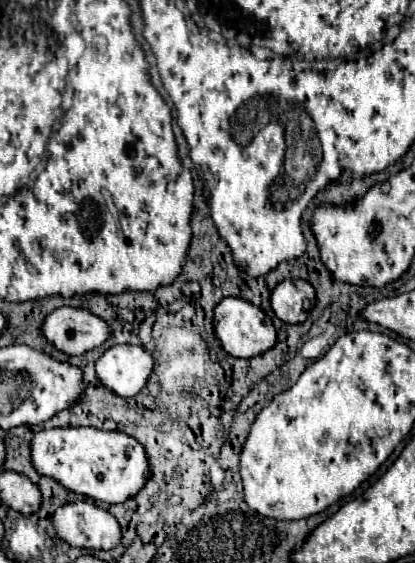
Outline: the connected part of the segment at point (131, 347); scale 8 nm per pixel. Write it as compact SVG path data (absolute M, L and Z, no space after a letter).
M122 344L108 348L96 362L100 382L118 396L138 394L154 368L154 358L140 344Z

